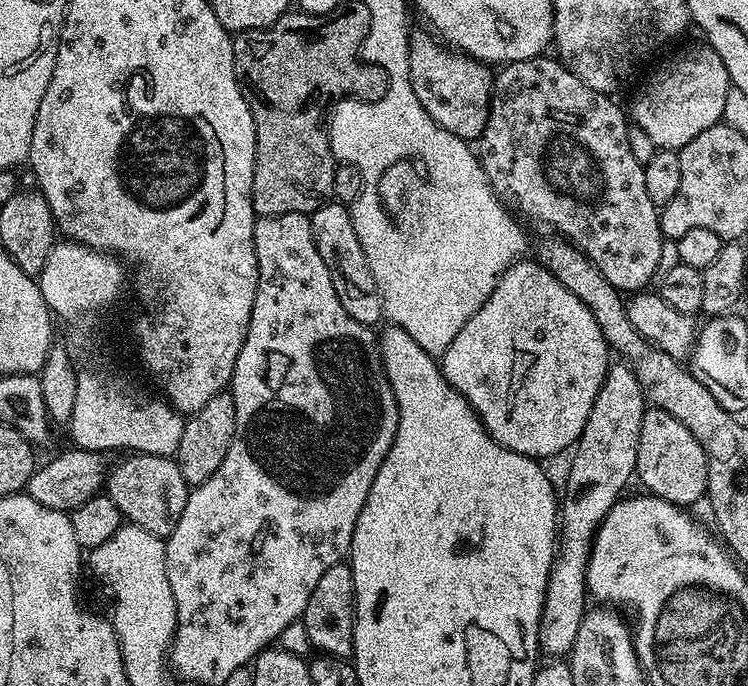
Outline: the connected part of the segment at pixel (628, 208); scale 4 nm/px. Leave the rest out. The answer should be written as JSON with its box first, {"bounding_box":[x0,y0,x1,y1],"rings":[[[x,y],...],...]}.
{"bounding_box":[478,54,665,294],"rings":[[[541,54],[513,64],[503,65],[495,73],[492,86],[492,102],[490,104],[490,114],[486,122],[486,130],[480,135],[478,141],[478,155],[480,164],[484,168],[484,173],[488,175],[488,180],[492,183],[492,188],[501,197],[513,196],[516,204],[528,216],[533,216],[536,220],[541,220],[544,224],[549,224],[552,228],[557,228],[559,235],[572,244],[580,252],[586,254],[598,266],[598,270],[621,293],[635,294],[647,289],[648,284],[658,273],[658,262],[662,258],[662,246],[665,242],[664,231],[660,228],[660,212],[650,202],[650,194],[646,194],[646,178],[644,177],[644,165],[634,158],[634,153],[630,151],[630,142],[627,141],[629,121],[626,119],[626,112],[615,104],[611,95],[590,90],[582,78],[578,78],[570,69],[561,64],[559,59],[548,57],[548,54]]]}

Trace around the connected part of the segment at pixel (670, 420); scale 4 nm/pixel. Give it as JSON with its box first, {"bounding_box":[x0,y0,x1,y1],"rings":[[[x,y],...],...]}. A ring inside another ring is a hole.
{"bounding_box":[636,407,708,506],"rings":[[[649,407],[642,418],[642,434],[638,438],[636,476],[651,495],[671,504],[693,506],[708,491],[708,459],[698,438],[678,418],[660,408]]]}

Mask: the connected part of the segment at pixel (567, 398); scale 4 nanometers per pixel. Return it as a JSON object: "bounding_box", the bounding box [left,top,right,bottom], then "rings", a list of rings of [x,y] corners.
{"bounding_box":[442,259,610,458],"rings":[[[528,259],[517,260],[498,278],[490,298],[486,298],[486,302],[482,302],[482,306],[472,315],[470,322],[466,322],[466,326],[462,326],[462,330],[458,330],[458,338],[454,338],[454,342],[450,342],[448,349],[442,353],[442,367],[444,377],[450,382],[450,386],[457,388],[468,399],[472,409],[480,415],[484,429],[496,441],[523,456],[541,458],[540,456],[556,456],[559,452],[564,451],[567,453],[579,440],[582,430],[586,426],[586,418],[590,418],[594,398],[608,373],[610,349],[604,340],[602,330],[598,330],[598,322],[594,322],[594,314],[590,314],[588,307],[577,296],[570,294],[570,290],[566,290],[566,286],[562,286],[562,282],[558,282],[558,278],[554,278],[554,274],[545,270],[543,264],[535,259],[532,259],[533,261]]]}

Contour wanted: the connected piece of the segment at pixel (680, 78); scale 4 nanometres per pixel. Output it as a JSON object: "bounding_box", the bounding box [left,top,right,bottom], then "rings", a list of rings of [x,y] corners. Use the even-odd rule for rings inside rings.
{"bounding_box":[631,46,729,150],"rings":[[[707,46],[688,48],[685,52],[678,53],[673,60],[666,61],[657,72],[649,74],[648,81],[641,86],[640,93],[632,100],[631,123],[646,130],[647,136],[654,141],[657,149],[679,150],[686,146],[686,142],[690,142],[690,138],[698,138],[702,130],[710,130],[710,126],[721,123],[729,87],[728,71],[716,51]]]}

